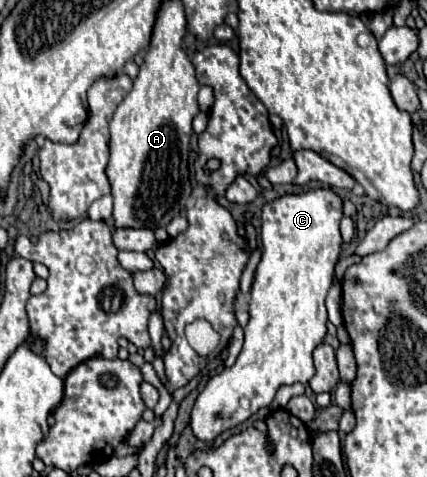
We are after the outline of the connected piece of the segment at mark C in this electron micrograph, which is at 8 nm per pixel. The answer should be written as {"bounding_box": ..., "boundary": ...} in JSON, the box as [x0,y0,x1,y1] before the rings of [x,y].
{"bounding_box":[191,189,343,441],"boundary":[[[315,189],[303,195],[285,195],[263,207],[263,257],[255,271],[255,281],[249,301],[249,323],[245,325],[245,343],[235,363],[223,373],[209,379],[191,411],[191,429],[199,441],[215,441],[217,435],[229,431],[259,409],[269,407],[281,385],[307,383],[315,375],[311,353],[327,333],[325,297],[333,285],[333,267],[341,253],[339,221],[343,217],[341,197],[331,189]]]}

